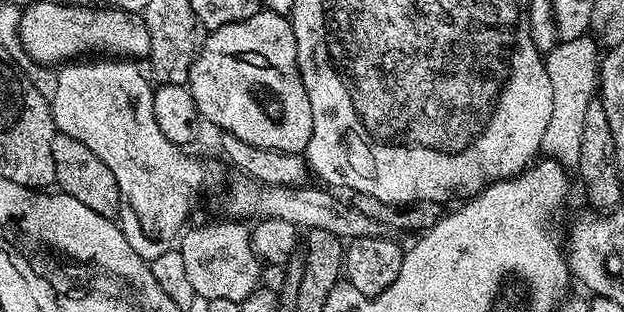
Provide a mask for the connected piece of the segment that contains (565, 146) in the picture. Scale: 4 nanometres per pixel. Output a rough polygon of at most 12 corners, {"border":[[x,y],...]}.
{"border":[[592,34],[545,55],[552,111],[541,153],[577,167],[597,93]]}

